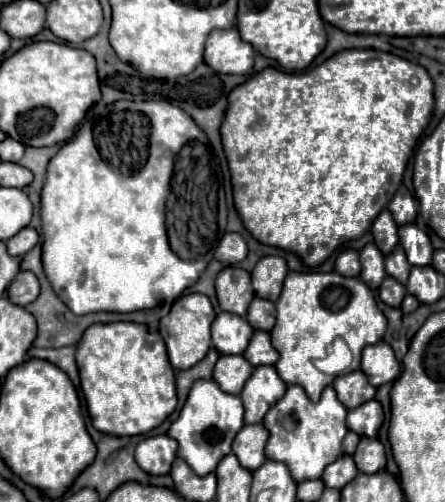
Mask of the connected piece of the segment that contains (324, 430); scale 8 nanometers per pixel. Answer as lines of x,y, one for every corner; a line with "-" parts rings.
290,385
284,397
266,413
262,425
268,429
266,457
284,461
296,483
320,477
320,473
342,455
342,439
348,433
346,407
338,401
334,387
326,387
320,401
312,403
300,385

